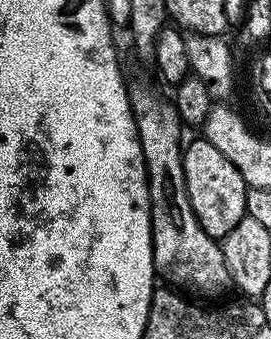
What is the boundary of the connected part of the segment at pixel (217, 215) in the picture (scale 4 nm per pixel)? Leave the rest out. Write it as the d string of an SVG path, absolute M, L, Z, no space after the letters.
M198 138L191 144L189 141L185 145L182 165L188 198L192 202L192 210L200 226L209 236L226 236L228 230L232 230L232 226L236 226L236 222L240 222L246 214L244 198L248 186L240 170L236 170L236 166L232 166L232 162L228 162L228 158L224 158L224 154L220 154L220 150L216 150L216 146L212 146L212 142L204 138Z

